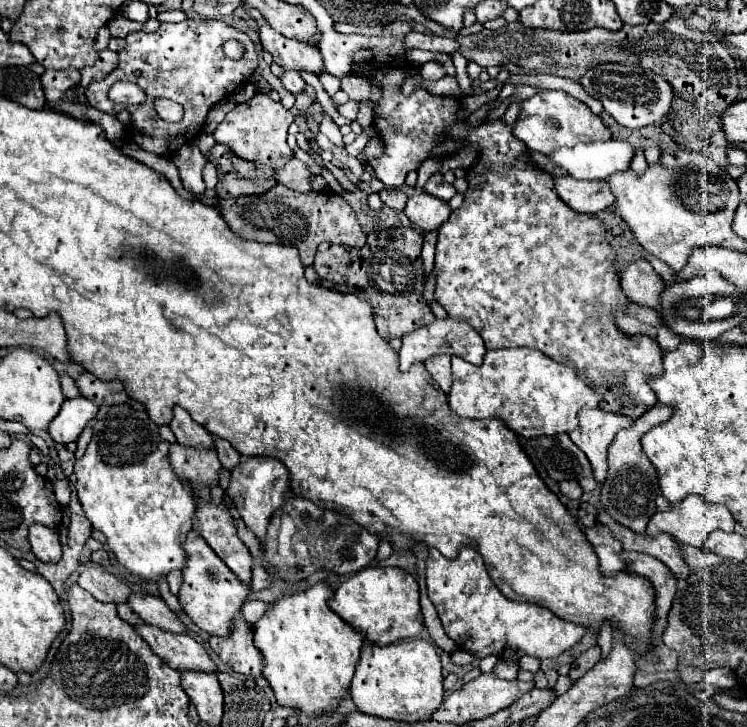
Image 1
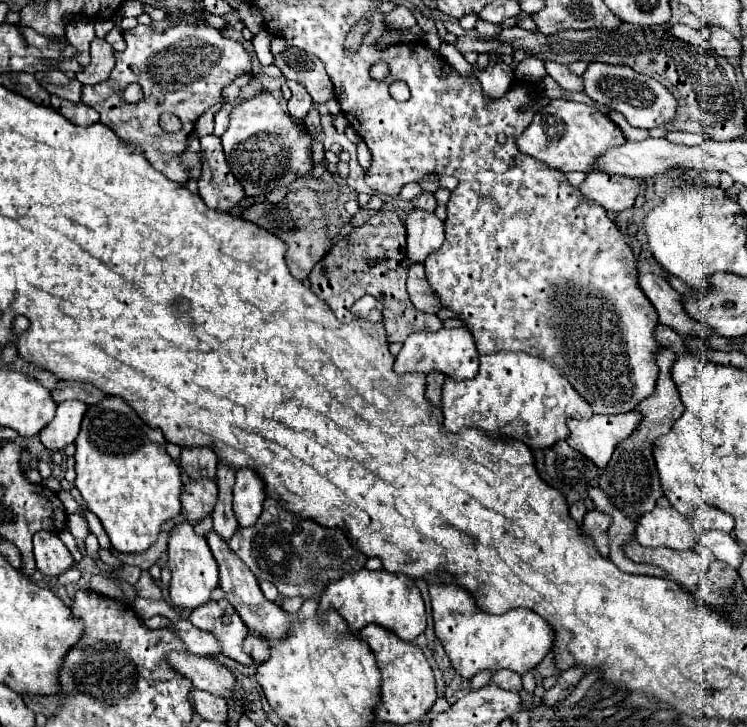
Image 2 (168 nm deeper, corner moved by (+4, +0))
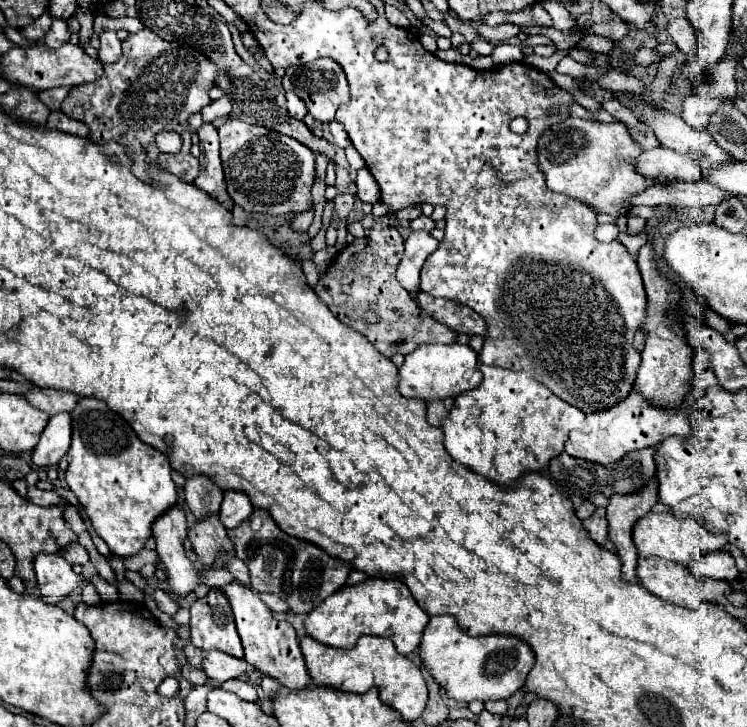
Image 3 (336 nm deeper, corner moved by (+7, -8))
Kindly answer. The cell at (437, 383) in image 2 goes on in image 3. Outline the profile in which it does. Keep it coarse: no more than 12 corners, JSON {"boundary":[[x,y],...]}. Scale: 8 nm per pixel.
{"boundary":[[452,398],[428,402],[428,422],[442,426]]}

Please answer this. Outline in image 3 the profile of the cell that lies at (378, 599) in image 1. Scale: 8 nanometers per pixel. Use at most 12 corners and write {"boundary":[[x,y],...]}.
{"boundary":[[404,582],[344,586],[306,616],[308,636],[352,648],[358,636],[418,648],[428,614]]}

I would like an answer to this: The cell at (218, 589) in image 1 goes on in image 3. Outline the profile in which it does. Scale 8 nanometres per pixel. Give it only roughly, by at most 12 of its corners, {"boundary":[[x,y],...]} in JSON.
{"boundary":[[176,504],[152,524],[156,552],[172,592],[188,596],[200,584],[182,542],[184,508]]}

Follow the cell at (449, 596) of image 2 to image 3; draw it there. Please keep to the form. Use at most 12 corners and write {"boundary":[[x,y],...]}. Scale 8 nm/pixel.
{"boundary":[[432,616],[420,660],[456,702],[510,698],[534,666],[514,636]]}

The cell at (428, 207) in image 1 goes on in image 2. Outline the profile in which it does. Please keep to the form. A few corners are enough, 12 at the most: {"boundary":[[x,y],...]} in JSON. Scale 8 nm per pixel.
{"boundary":[[435,212],[407,214],[407,258],[425,262],[443,236]]}

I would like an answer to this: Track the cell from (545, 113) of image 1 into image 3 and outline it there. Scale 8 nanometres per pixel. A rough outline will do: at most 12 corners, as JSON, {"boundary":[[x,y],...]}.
{"boundary":[[622,122],[544,130],[546,186],[614,218],[648,188]]}

